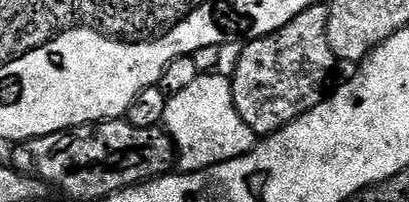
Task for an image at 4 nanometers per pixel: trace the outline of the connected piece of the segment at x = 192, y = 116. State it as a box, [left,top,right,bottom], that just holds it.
[163,71,259,173]

